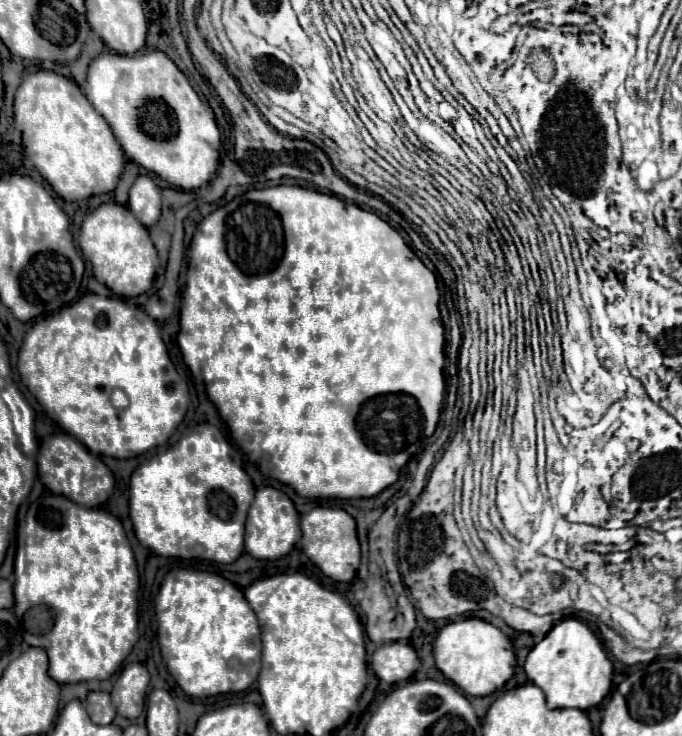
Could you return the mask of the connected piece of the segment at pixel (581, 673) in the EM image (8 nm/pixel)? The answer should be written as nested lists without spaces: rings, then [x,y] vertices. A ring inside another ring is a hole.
[[[578,619],[560,621],[526,657],[524,671],[528,679],[538,685],[548,701],[550,709],[576,707],[590,709],[598,705],[612,687],[613,665],[602,649],[598,637]]]

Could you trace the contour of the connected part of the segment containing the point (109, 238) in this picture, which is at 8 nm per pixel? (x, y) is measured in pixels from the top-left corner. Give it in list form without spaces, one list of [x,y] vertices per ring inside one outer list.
[[[116,203],[100,205],[84,219],[78,245],[84,257],[90,259],[94,277],[116,295],[136,297],[152,287],[154,271],[159,264],[158,253],[148,235],[148,229],[144,229],[142,223],[130,215],[130,209]]]

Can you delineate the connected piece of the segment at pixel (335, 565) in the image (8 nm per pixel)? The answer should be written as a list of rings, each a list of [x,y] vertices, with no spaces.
[[[316,507],[300,521],[302,527],[302,551],[320,567],[320,571],[334,581],[352,581],[360,565],[360,543],[356,537],[356,521],[335,507]]]

